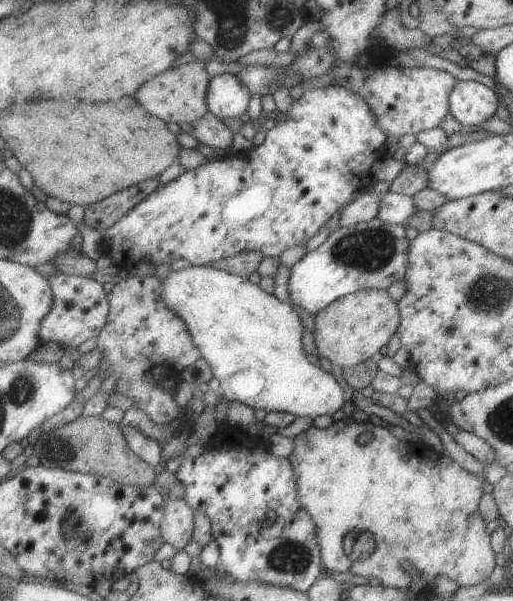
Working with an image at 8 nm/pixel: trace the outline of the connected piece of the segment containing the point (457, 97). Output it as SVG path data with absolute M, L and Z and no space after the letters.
M456 80L448 95L450 114L461 126L481 125L495 115L497 95L480 82Z

